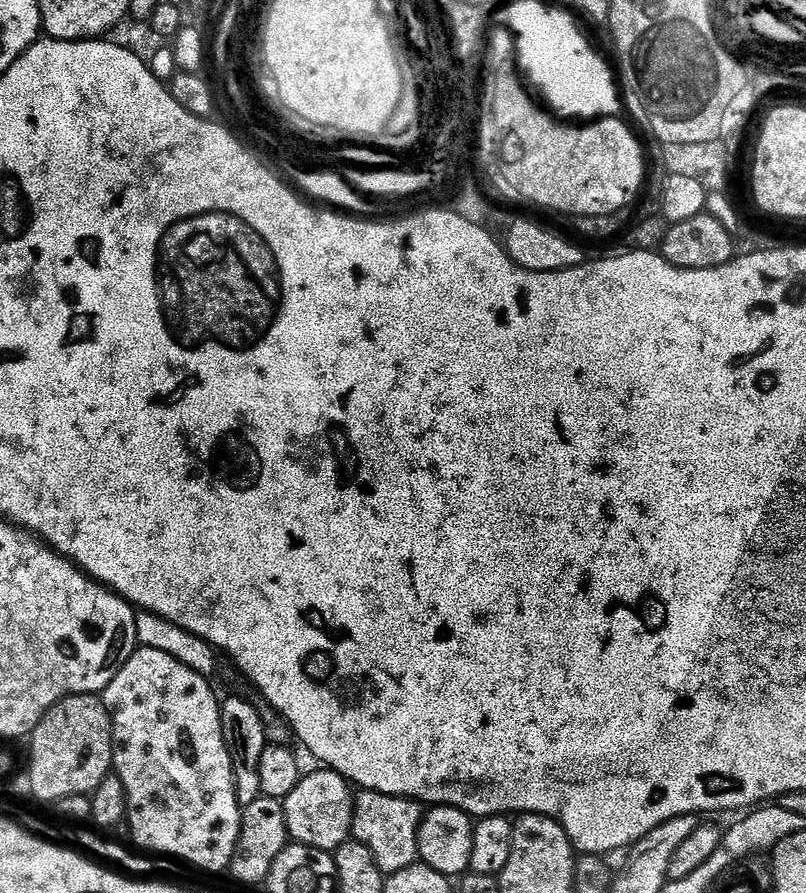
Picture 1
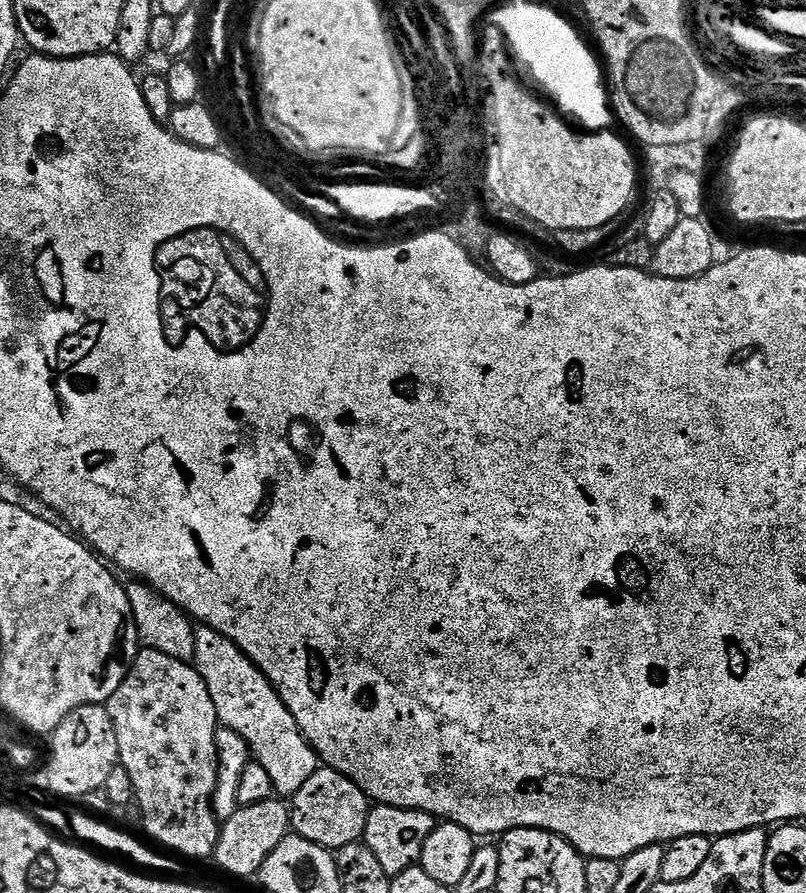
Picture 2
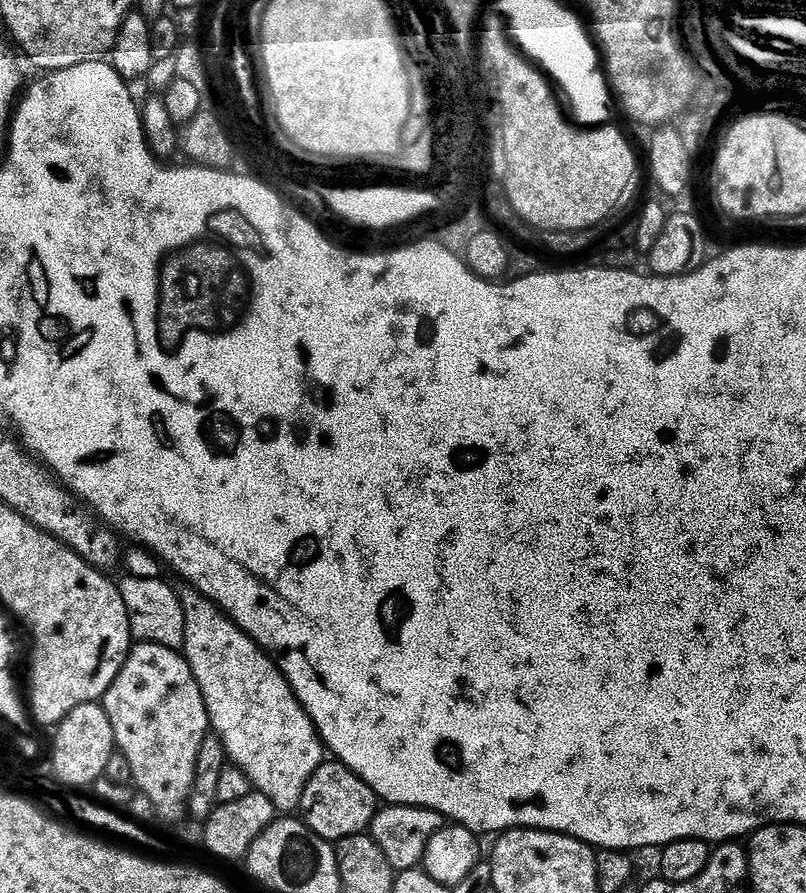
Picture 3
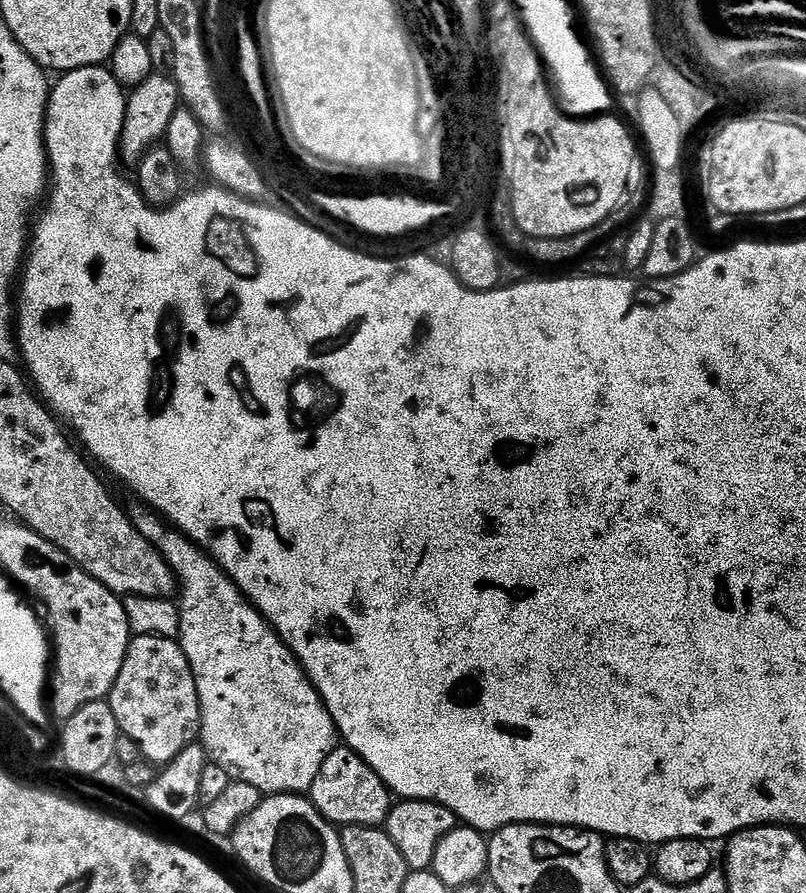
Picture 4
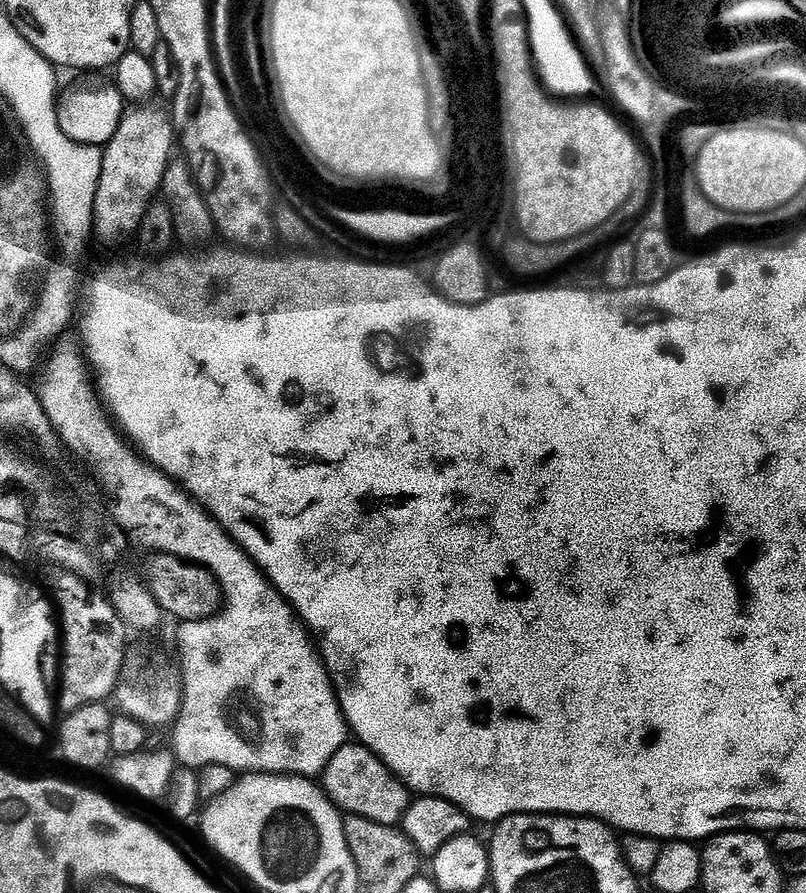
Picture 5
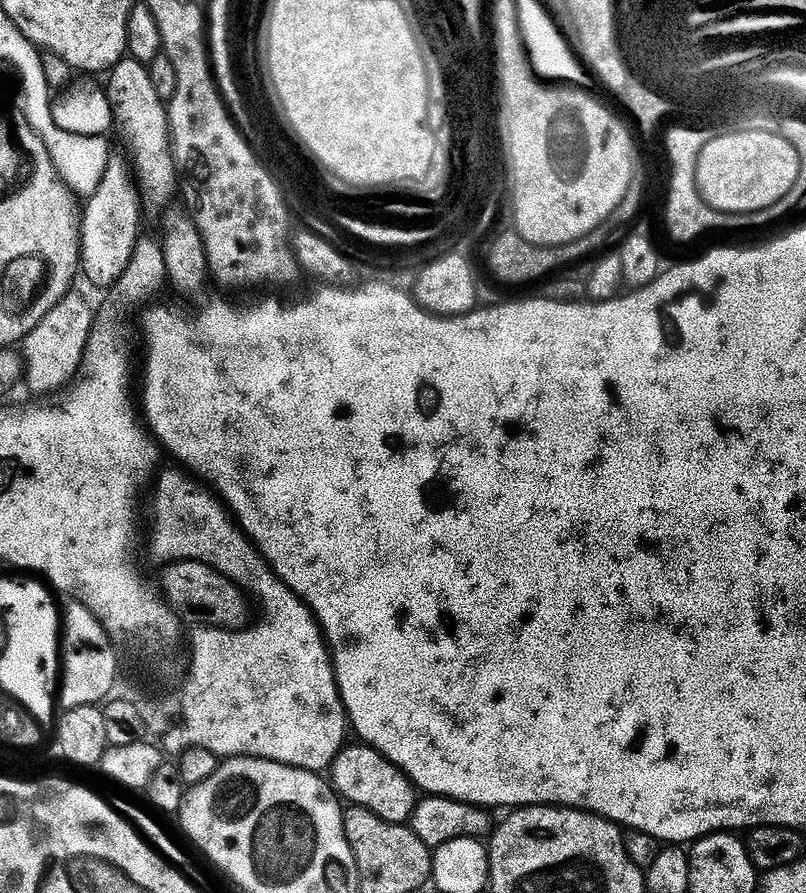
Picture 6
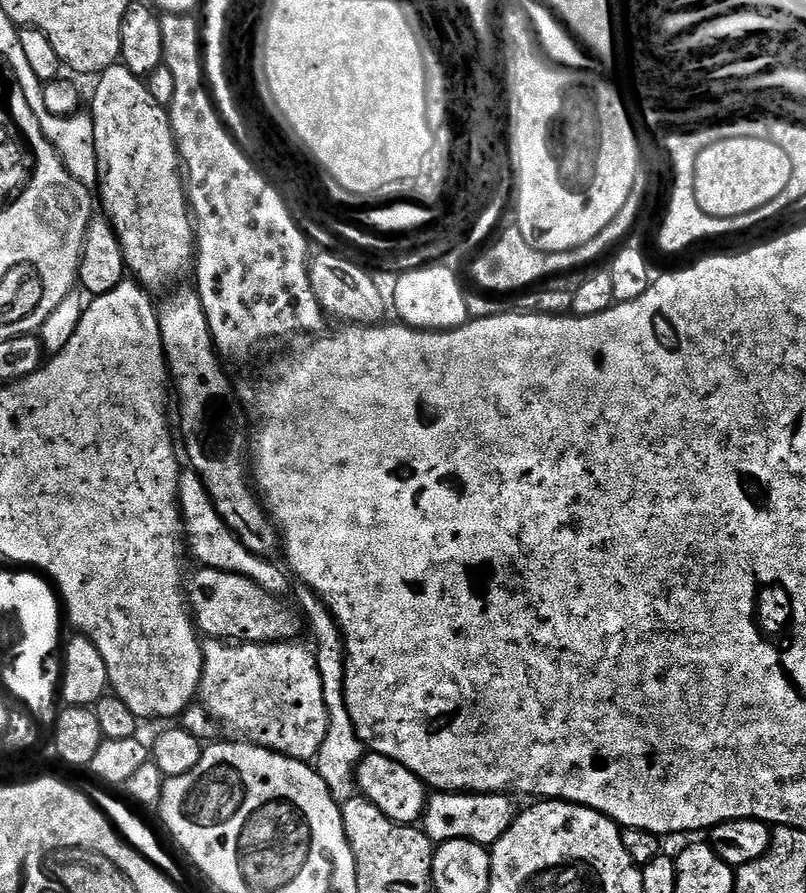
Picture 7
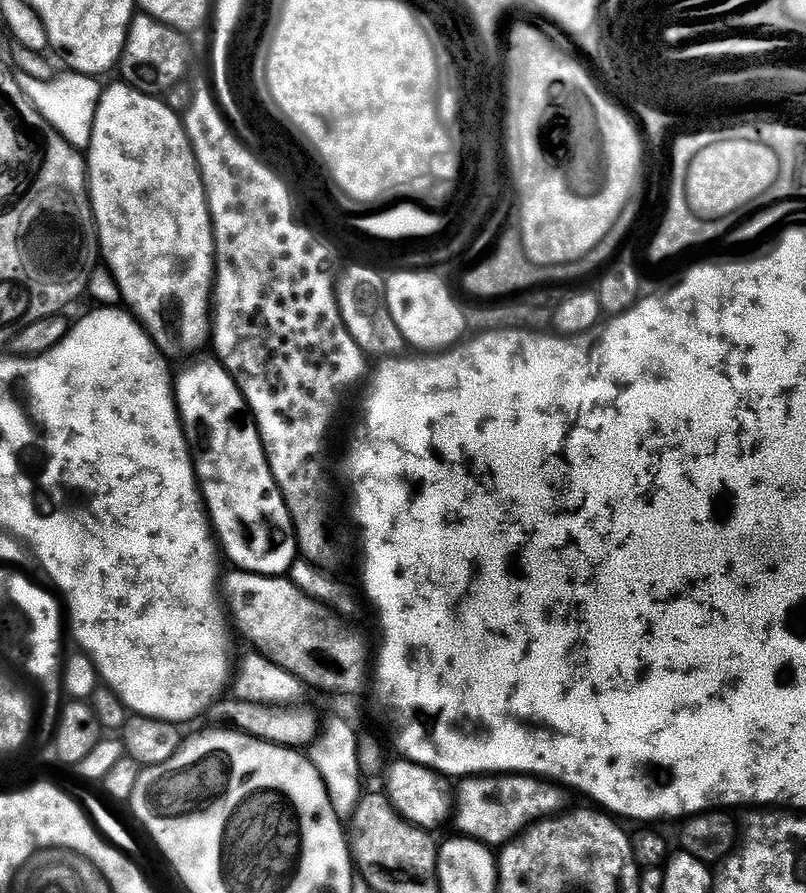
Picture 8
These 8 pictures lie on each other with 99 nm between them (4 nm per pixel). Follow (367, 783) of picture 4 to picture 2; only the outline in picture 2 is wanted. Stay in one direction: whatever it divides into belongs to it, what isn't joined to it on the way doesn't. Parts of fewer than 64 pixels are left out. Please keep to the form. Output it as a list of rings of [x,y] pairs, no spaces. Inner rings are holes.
[[[332,766],[317,767],[316,773],[306,778],[306,786],[290,800],[290,820],[295,835],[329,850],[357,843],[366,830],[369,811],[368,793],[351,776]]]

